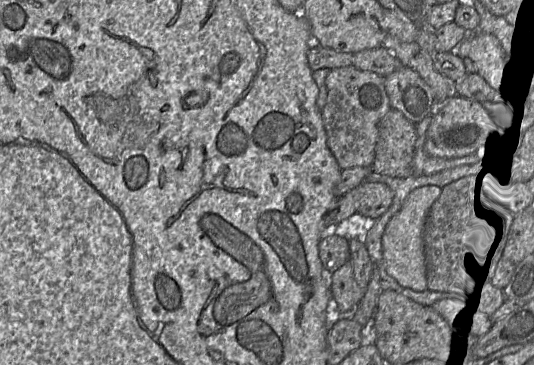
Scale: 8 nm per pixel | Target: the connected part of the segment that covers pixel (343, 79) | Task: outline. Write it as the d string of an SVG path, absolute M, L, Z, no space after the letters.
M351 65L330 69L326 86L328 93L322 116L331 153L341 170L353 167L371 168L378 138L378 124L391 108L384 77Z

